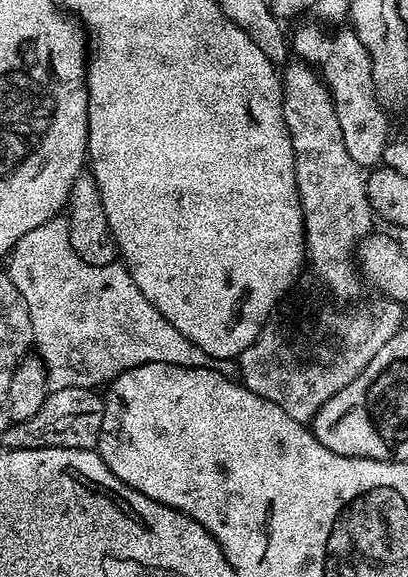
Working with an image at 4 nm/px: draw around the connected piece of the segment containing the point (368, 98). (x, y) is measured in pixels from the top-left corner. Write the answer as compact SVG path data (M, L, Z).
M308 29L298 30L292 35L292 47L303 60L315 63L320 57L320 47L324 47L320 75L323 84L330 92L336 115L340 122L341 135L344 137L345 150L351 155L359 168L370 169L381 160L386 144L389 142L387 114L378 104L371 79L371 61L367 49L352 29L340 31L333 36L316 35Z

